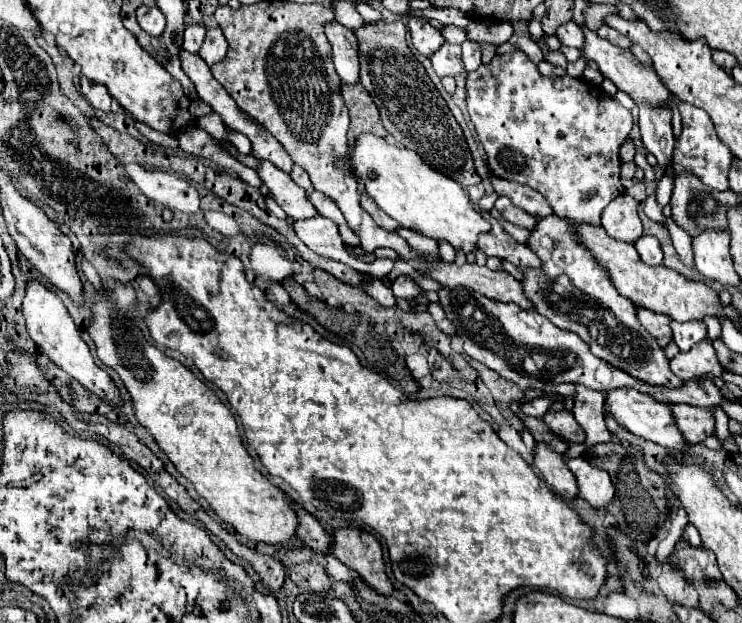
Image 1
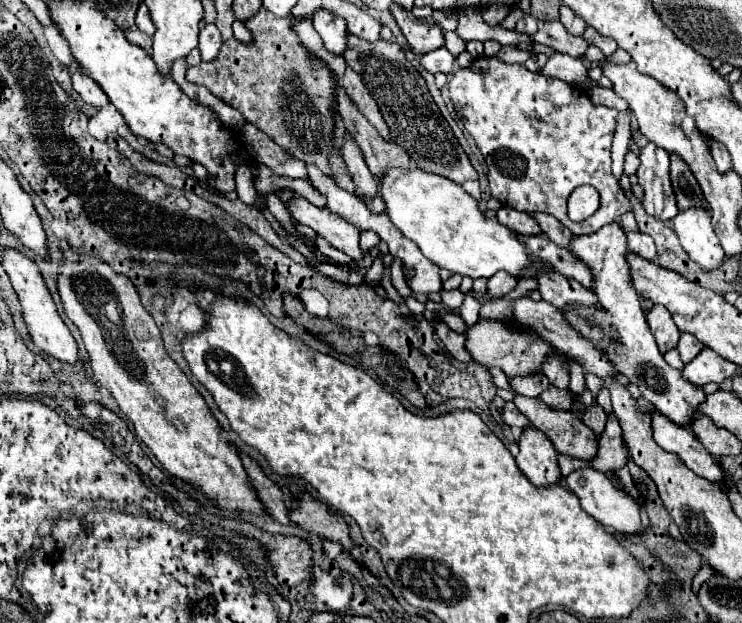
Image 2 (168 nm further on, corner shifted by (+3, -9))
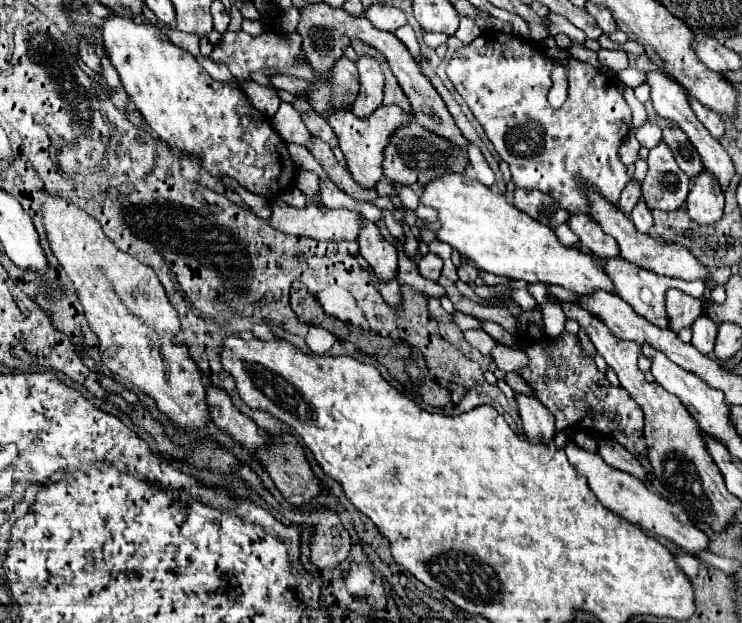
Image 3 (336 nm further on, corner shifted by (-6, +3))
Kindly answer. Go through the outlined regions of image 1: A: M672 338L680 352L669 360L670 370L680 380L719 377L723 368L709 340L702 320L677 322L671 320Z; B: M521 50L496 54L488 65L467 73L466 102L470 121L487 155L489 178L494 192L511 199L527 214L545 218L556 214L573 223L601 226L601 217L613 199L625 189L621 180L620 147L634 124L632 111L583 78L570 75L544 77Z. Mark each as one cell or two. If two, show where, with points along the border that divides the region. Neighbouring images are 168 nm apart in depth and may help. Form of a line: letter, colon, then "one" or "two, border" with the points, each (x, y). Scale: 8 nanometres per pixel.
A: two, border (708, 340), (697, 342), (688, 350), (680, 352)
B: two, border (489, 170), (501, 178), (507, 178), (534, 188), (545, 199), (553, 213)

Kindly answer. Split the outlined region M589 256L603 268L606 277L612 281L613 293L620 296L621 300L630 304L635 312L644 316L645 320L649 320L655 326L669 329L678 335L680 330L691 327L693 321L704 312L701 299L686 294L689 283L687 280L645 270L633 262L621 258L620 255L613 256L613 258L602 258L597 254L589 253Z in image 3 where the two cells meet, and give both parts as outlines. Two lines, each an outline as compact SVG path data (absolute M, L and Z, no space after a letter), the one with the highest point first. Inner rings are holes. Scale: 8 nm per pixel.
M589 253L589 256L596 261L601 268L603 268L606 277L613 284L613 293L620 296L621 300L632 306L640 316L644 316L645 320L649 320L655 326L667 329L668 327L668 316L665 311L665 294L668 289L678 289L684 292L688 292L687 280L681 278L674 278L669 276L663 276L656 274L636 266L633 262L621 258L620 255L613 256L613 258L602 258L597 254Z
M678 289L666 291L665 311L668 316L667 329L677 335L680 330L691 327L693 321L704 312L701 299Z

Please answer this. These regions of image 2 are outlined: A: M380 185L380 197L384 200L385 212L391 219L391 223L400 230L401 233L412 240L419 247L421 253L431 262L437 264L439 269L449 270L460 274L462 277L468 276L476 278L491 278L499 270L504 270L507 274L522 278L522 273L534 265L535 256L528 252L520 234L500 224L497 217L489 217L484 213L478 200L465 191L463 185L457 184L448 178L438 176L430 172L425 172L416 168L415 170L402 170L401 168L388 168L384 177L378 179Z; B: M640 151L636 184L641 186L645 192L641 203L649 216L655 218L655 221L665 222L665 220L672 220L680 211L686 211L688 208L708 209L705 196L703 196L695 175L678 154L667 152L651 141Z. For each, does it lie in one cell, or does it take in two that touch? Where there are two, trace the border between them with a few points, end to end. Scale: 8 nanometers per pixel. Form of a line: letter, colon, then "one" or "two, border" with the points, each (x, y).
A: one
B: two, border (670, 153), (668, 155), (669, 178), (679, 211)

